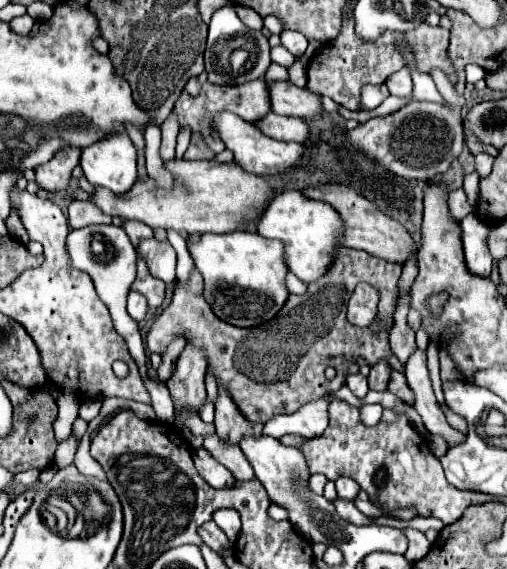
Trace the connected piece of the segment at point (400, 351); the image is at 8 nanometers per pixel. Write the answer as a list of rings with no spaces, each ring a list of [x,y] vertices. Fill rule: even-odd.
[[[406,290],[402,294],[402,298],[398,300],[398,308],[394,312],[394,330],[390,332],[390,346],[392,352],[406,364],[408,356],[416,350],[416,342],[414,342],[414,330],[408,324],[408,310],[410,310],[410,290]]]

